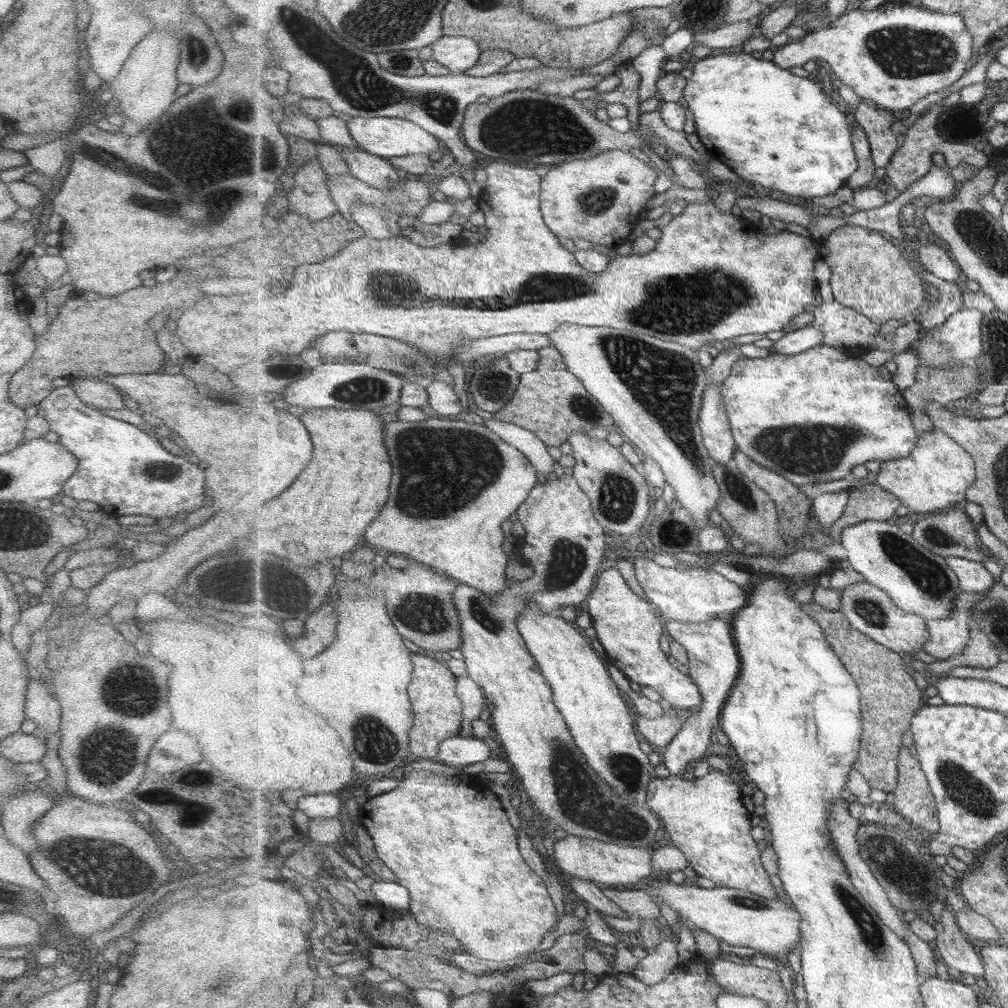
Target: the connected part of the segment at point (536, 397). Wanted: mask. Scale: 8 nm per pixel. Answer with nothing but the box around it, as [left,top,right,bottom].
[493,344,616,448]

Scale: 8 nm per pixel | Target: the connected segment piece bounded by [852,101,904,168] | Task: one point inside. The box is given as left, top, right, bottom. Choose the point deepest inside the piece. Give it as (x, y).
(877, 124)

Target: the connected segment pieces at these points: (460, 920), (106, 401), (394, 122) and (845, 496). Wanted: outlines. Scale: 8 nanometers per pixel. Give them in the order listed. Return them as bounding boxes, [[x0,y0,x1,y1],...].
[[359,771,560,962],[69,377,124,410],[347,116,445,160],[812,489,849,528]]

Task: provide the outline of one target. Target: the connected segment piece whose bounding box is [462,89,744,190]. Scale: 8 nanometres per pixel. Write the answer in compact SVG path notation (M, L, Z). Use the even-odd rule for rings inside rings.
M521 89L515 92L509 92L505 96L493 98L486 103L473 103L467 107L463 118L462 130L465 145L471 148L476 154L483 158L492 159L494 162L516 165L517 167L535 169L541 167L555 167L561 164L577 160L589 160L600 156L608 151L624 151L633 152L633 149L642 149L645 143L651 149L659 151L660 149L669 148L676 152L679 156L691 159L695 164L703 164L703 168L709 171L712 176L721 181L726 181L731 187L741 190L743 179L729 167L727 164L716 160L712 156L705 159L699 152L691 146L691 142L687 140L685 132L677 132L670 129L663 120L662 111L650 111L641 113L638 120L640 132L627 131L625 134L614 130L608 121L601 121L597 116L593 116L580 100L576 100L571 96L561 96L558 94L545 94L535 89ZM654 135L658 138L659 144L651 145L649 137Z

